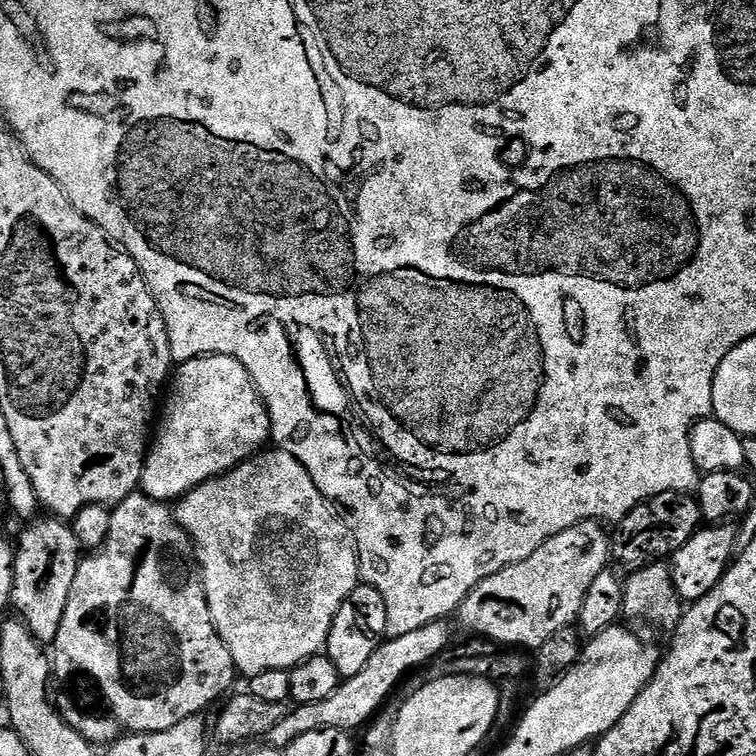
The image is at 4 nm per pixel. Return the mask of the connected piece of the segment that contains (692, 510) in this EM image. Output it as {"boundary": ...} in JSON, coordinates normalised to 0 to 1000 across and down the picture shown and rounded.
{"boundary":[[[882,651],[881,653],[870,653],[865,659],[860,659],[854,664],[849,664],[839,675],[833,675],[833,680],[828,680],[813,694],[815,705],[810,709],[810,735],[825,751],[841,757],[845,751],[852,751],[861,743],[862,735],[868,741],[882,742],[890,730],[894,730],[902,722],[907,722],[907,717],[927,697],[929,684],[925,671],[918,669],[911,652],[909,651]]]}

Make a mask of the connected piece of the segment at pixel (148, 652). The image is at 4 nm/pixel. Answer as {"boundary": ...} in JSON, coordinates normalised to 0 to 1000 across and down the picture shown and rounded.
{"boundary":[[[181,648],[147,673],[146,706],[140,706],[136,720],[126,733],[112,734],[107,739],[103,759],[98,765],[98,775],[93,775],[93,796],[87,796],[87,812],[82,812],[82,828],[77,828],[71,858],[74,857],[75,865],[93,882],[112,889],[132,909],[139,929],[148,935],[147,946],[171,970],[218,968],[225,966],[225,960],[235,960],[241,950],[263,947],[271,940],[269,937],[278,935],[306,907],[307,898],[313,898],[315,890],[312,882],[307,880],[304,860],[294,849],[283,828],[283,817],[272,796],[270,765],[263,745],[255,739],[255,735],[254,713],[234,693],[229,673],[221,665],[192,656],[189,649]]]}

